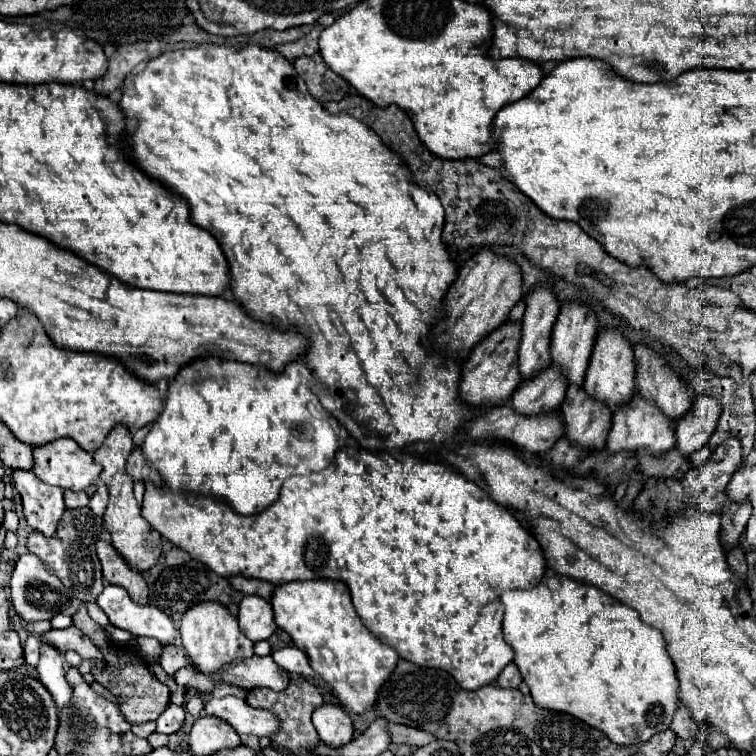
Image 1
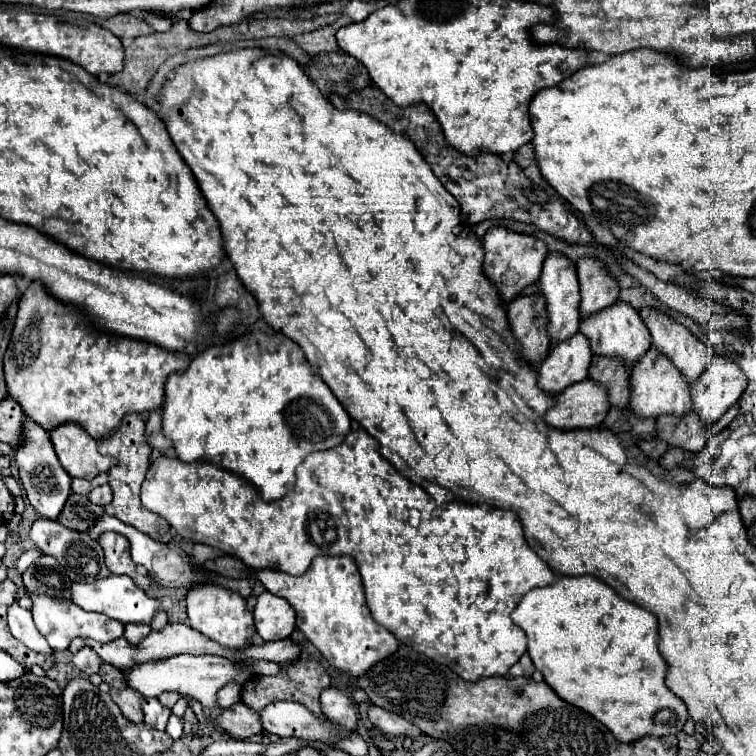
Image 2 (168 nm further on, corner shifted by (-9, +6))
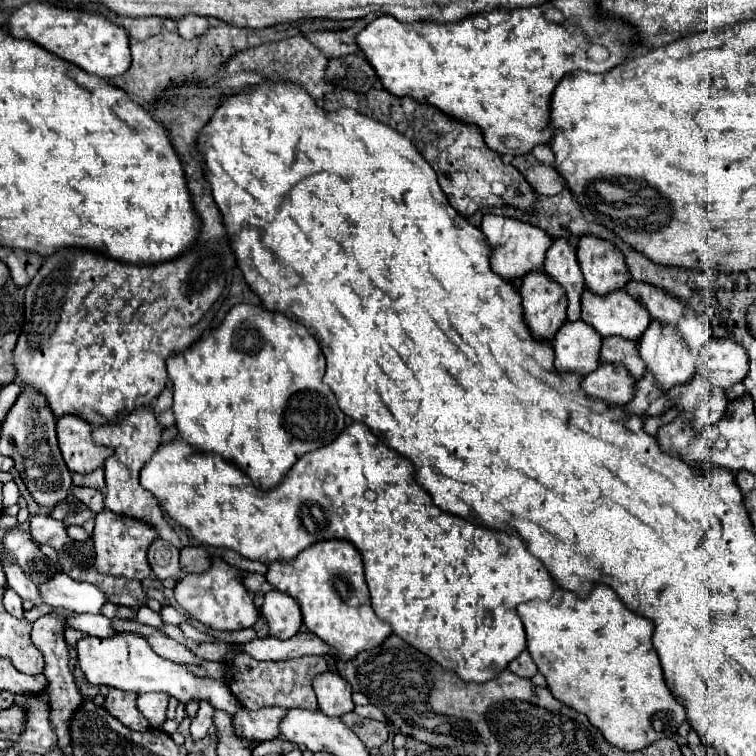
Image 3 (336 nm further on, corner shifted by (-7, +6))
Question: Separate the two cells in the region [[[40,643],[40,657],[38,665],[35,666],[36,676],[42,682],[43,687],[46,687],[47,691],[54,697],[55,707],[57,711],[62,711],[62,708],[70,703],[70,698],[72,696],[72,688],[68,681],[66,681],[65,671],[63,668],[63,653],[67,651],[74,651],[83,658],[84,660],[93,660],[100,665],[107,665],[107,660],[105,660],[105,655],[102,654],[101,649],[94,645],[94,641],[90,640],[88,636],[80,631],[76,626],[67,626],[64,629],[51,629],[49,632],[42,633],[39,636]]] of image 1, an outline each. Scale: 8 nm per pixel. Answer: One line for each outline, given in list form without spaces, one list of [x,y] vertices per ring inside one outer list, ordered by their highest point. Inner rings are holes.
[[[67,626],[64,629],[51,629],[49,632],[42,633],[39,636],[45,643],[50,643],[55,646],[61,654],[67,651],[74,651],[84,660],[93,660],[100,665],[107,665],[105,655],[101,649],[94,645],[94,641],[80,631],[76,626]]]
[[[39,639],[40,657],[35,666],[36,676],[42,682],[43,687],[54,697],[57,711],[70,703],[72,688],[66,681],[63,668],[63,655],[53,644],[45,643]]]

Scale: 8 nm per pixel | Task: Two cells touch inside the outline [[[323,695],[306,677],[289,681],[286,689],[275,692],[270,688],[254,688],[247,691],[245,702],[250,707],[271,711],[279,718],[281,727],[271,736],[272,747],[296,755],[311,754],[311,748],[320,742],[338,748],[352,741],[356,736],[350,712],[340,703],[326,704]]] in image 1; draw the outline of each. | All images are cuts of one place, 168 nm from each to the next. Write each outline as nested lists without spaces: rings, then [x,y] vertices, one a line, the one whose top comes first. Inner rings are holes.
[[[306,677],[299,680],[289,681],[286,689],[275,692],[270,688],[254,688],[247,691],[245,702],[250,707],[271,711],[279,718],[281,727],[274,736],[271,736],[272,747],[285,753],[296,755],[311,754],[311,748],[320,743],[320,738],[311,717],[316,708],[325,704],[323,695],[314,684],[311,684]]]
[[[340,703],[322,704],[311,717],[320,742],[338,748],[352,741],[356,736],[350,712]]]

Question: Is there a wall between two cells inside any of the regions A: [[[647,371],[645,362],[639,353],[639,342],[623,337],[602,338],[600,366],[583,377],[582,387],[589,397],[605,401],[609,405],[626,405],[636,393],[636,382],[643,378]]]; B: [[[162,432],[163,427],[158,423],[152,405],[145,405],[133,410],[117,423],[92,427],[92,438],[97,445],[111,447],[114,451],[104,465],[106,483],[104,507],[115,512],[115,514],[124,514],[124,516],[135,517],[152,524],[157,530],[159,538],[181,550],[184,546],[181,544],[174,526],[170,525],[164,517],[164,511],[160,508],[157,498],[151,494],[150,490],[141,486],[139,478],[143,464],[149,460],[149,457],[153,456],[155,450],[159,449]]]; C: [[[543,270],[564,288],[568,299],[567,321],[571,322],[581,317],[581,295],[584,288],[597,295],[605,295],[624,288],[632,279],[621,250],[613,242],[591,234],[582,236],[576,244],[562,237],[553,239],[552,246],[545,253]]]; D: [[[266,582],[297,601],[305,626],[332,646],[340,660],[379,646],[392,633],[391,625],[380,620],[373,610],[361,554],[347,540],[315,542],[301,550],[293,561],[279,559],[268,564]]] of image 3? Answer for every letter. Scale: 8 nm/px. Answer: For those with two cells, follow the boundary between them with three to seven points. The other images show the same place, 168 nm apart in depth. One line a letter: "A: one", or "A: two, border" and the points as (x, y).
A: two, border (600, 363), (621, 363), (637, 381)
B: one
C: two, border (575, 244), (576, 258), (585, 287)
D: one

